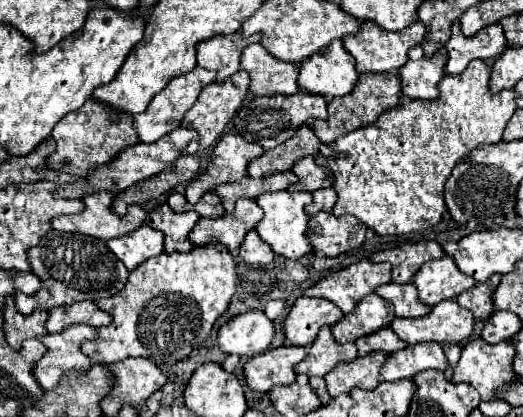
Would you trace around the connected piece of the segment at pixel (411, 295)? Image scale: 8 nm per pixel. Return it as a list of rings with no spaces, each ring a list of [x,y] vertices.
[[[386,284],[378,286],[376,294],[394,304],[398,318],[420,318],[430,312],[426,304],[420,304],[414,284]]]

